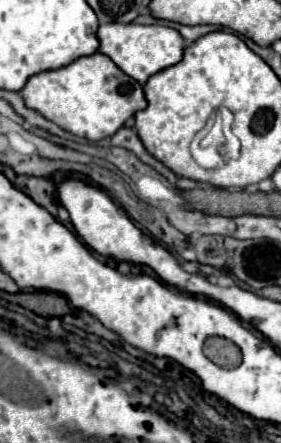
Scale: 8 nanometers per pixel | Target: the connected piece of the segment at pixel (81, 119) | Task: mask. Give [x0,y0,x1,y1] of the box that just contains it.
[20,52,148,142]

